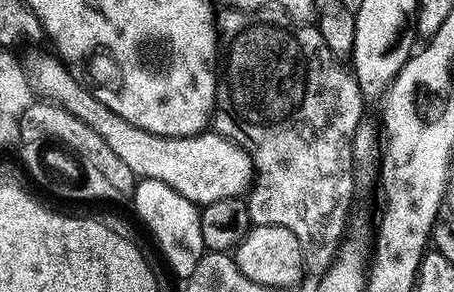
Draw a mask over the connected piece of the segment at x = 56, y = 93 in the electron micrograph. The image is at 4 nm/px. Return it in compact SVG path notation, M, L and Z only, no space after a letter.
M54 59L46 60L32 71L33 90L39 96L52 97L53 102L62 104L92 129L96 129L96 133L104 137L116 157L120 157L120 161L124 161L124 165L128 165L128 169L132 169L132 173L139 180L160 181L195 205L220 201L229 195L241 196L251 186L250 156L231 139L226 139L210 129L203 131L201 135L184 137L148 133L132 125L132 121L124 121L120 113L112 113L108 105L101 103L92 92L86 90L65 62Z

